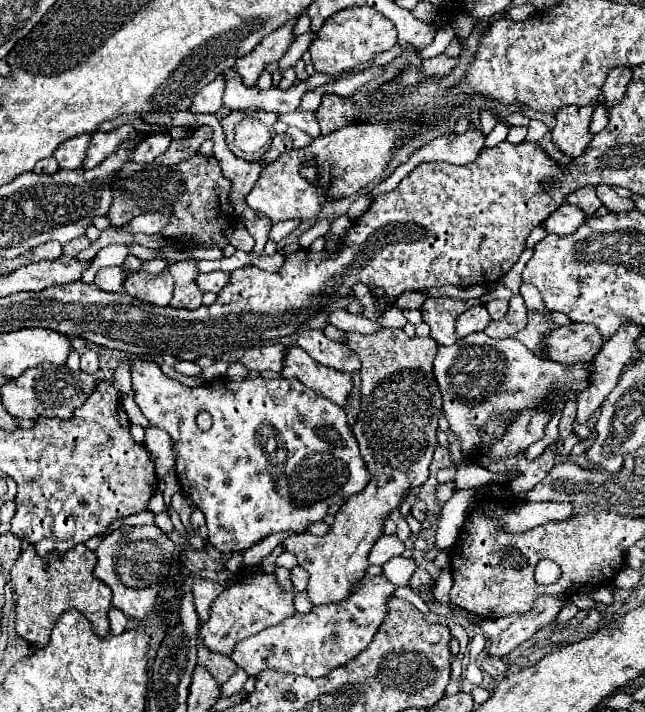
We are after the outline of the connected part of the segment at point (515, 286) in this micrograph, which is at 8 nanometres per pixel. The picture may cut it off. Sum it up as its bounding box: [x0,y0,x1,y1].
[499,248,533,295]

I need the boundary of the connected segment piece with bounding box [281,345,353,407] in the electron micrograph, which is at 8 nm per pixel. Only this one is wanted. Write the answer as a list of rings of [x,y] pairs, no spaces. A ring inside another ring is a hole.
[[[293,345],[285,349],[285,361],[283,361],[283,377],[297,377],[303,385],[309,389],[321,393],[323,397],[331,399],[337,405],[345,405],[349,391],[353,387],[351,375],[329,369],[321,365],[319,361],[313,361],[301,347]]]

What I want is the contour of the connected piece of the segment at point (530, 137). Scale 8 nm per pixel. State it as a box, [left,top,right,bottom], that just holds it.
[526,120,548,141]

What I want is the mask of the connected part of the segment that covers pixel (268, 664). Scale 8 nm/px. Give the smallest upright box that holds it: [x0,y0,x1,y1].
[231,575,395,679]

